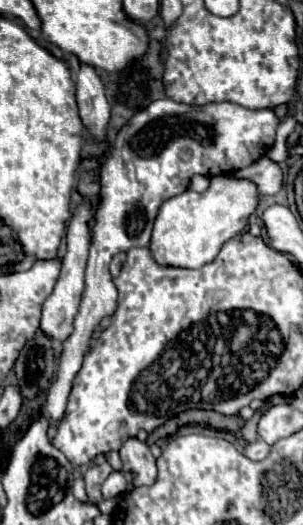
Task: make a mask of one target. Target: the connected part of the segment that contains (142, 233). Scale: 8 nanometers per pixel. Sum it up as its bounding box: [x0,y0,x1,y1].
[46,97,280,421]

